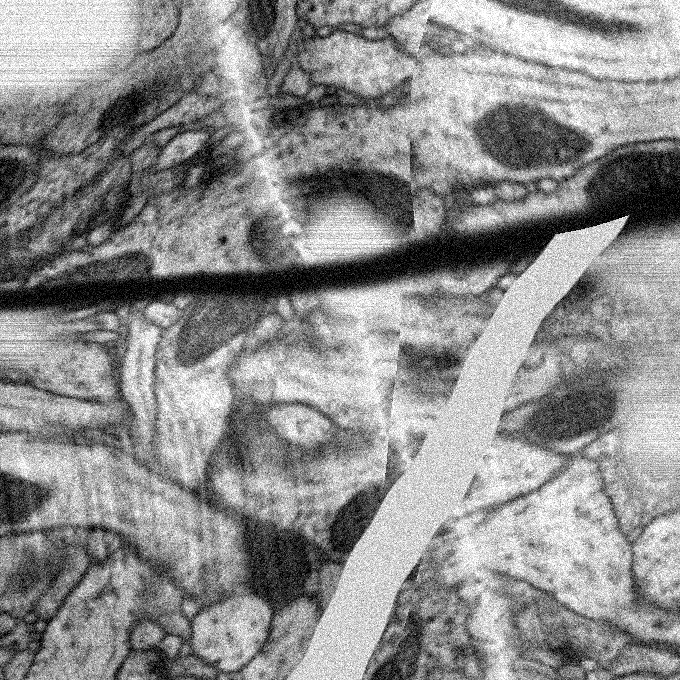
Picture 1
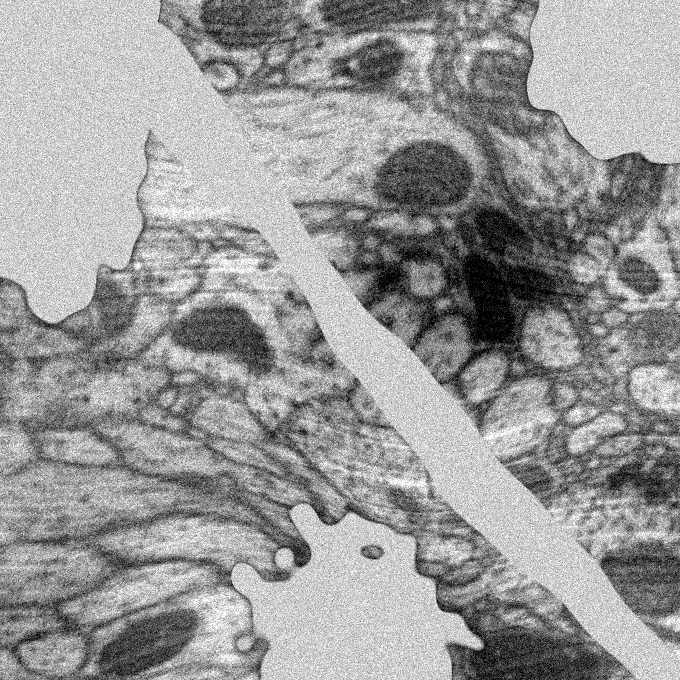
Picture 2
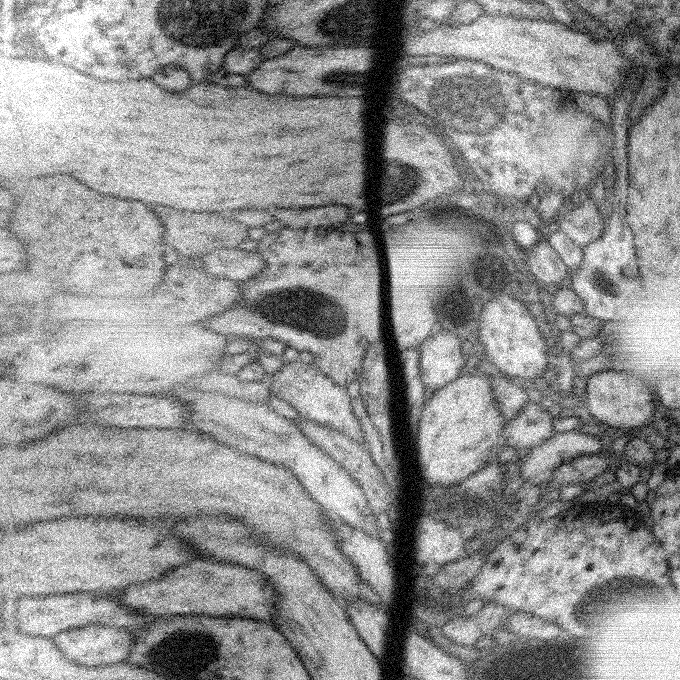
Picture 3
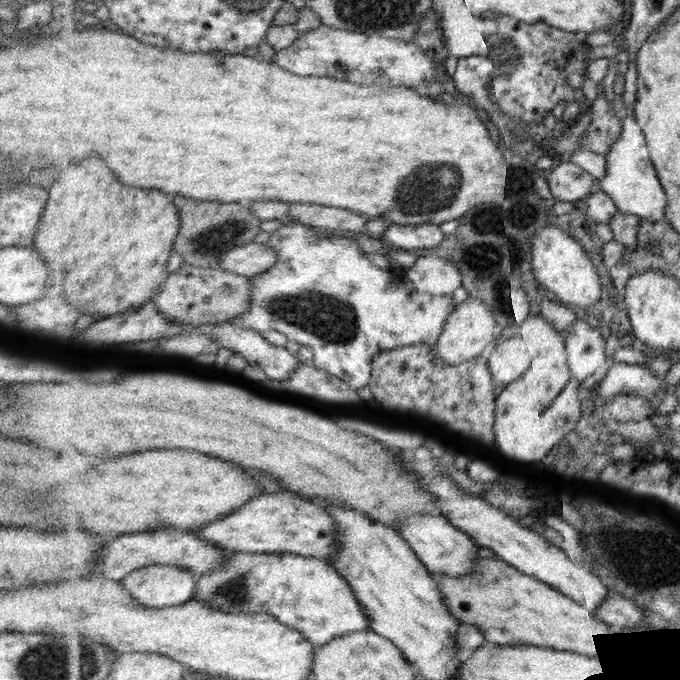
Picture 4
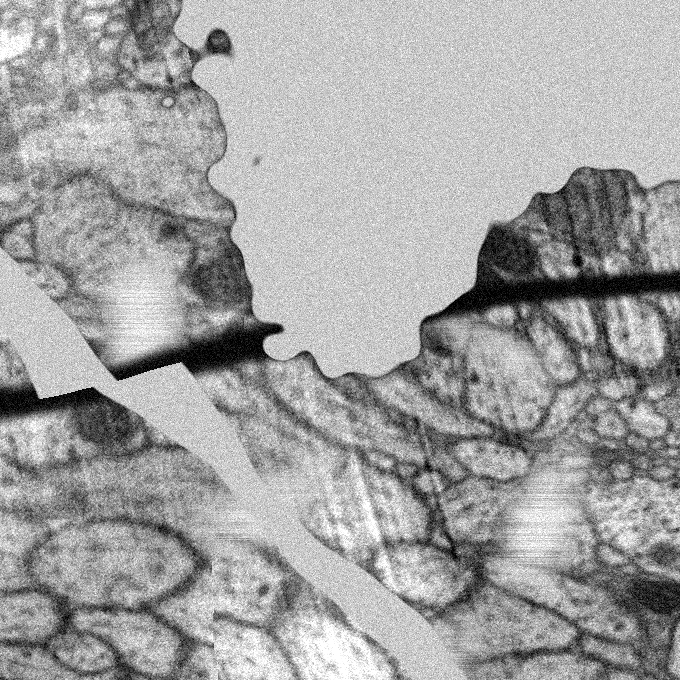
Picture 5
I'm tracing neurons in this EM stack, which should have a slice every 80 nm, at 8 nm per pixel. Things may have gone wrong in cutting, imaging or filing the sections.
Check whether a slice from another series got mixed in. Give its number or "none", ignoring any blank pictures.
1

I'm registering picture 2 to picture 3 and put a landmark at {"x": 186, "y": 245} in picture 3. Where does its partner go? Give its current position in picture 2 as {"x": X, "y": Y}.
{"x": 153, "y": 261}

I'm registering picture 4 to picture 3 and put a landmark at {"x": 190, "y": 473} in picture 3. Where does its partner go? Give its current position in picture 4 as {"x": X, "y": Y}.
{"x": 223, "y": 419}

